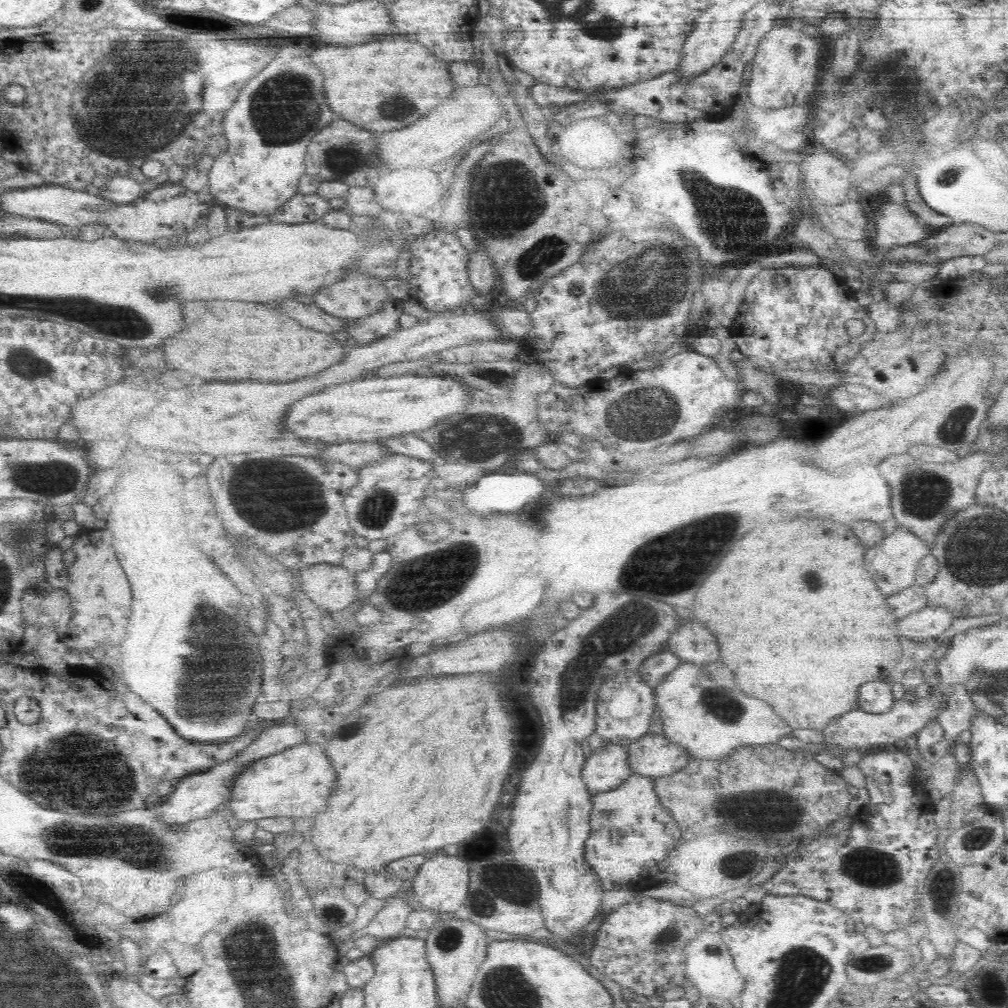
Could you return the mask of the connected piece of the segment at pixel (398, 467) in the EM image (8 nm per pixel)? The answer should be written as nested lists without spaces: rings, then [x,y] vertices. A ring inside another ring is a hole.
[[[390,454],[363,466],[358,473],[358,482],[346,496],[345,511],[350,526],[358,542],[372,545],[374,540],[382,540],[402,532],[408,524],[414,524],[422,509],[424,488],[434,478],[434,468],[430,462],[405,456]]]

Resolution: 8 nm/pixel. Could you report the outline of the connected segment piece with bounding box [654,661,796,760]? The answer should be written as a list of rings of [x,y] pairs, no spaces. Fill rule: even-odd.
[[[682,662],[657,684],[657,729],[670,742],[685,747],[694,759],[722,758],[744,745],[796,743],[794,730],[763,700],[746,693],[728,692],[714,679],[714,668]]]

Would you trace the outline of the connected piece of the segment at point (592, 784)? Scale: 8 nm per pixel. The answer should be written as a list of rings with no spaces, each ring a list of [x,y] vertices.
[[[629,745],[600,746],[590,758],[585,758],[581,776],[591,794],[618,789],[624,780],[633,776],[629,761]]]

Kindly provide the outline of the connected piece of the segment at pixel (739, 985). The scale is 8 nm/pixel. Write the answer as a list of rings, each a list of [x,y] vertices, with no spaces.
[[[702,932],[689,942],[685,952],[686,984],[694,984],[698,988],[694,990],[696,996],[702,996],[702,999],[707,1000],[718,1000],[718,1003],[722,1004],[728,1004],[728,1000],[738,1002],[745,986],[745,980],[738,972],[728,947],[724,945],[718,934]]]

